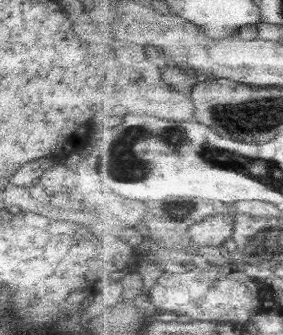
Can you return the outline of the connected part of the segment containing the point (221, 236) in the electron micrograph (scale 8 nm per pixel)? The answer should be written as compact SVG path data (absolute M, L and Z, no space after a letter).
M210 216L190 227L188 236L201 246L222 246L228 238L233 239L234 222L232 216Z

